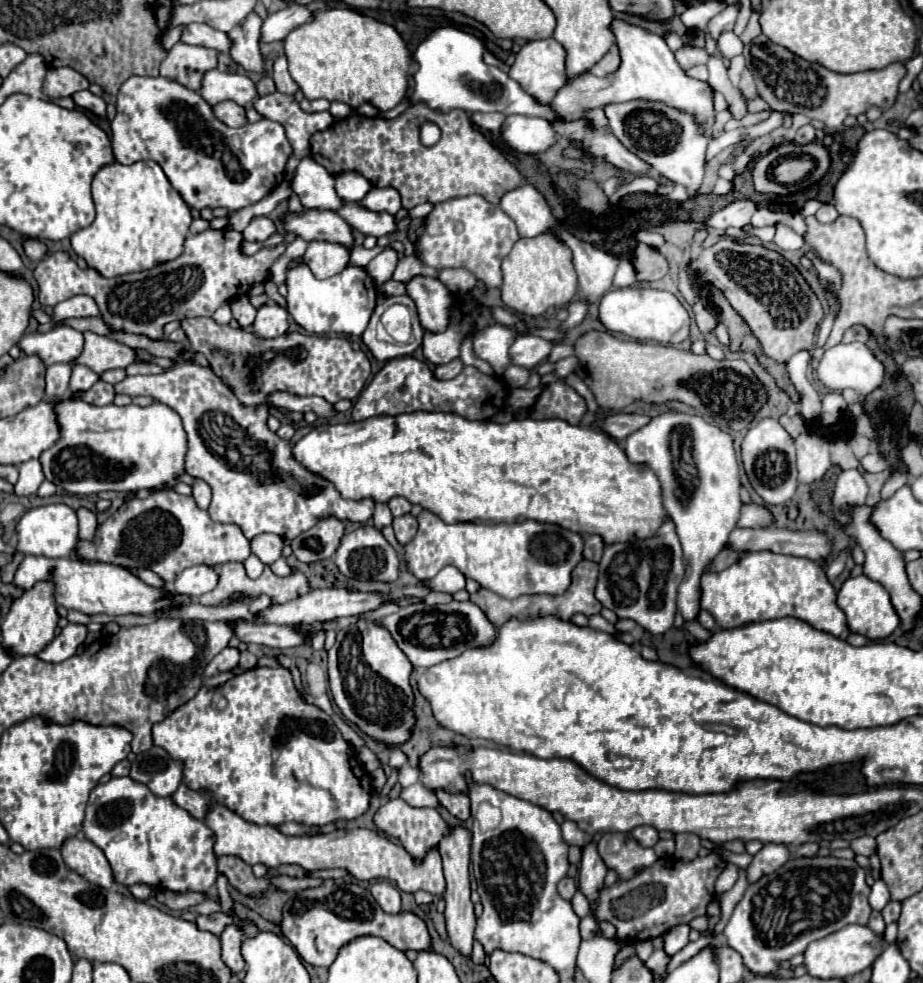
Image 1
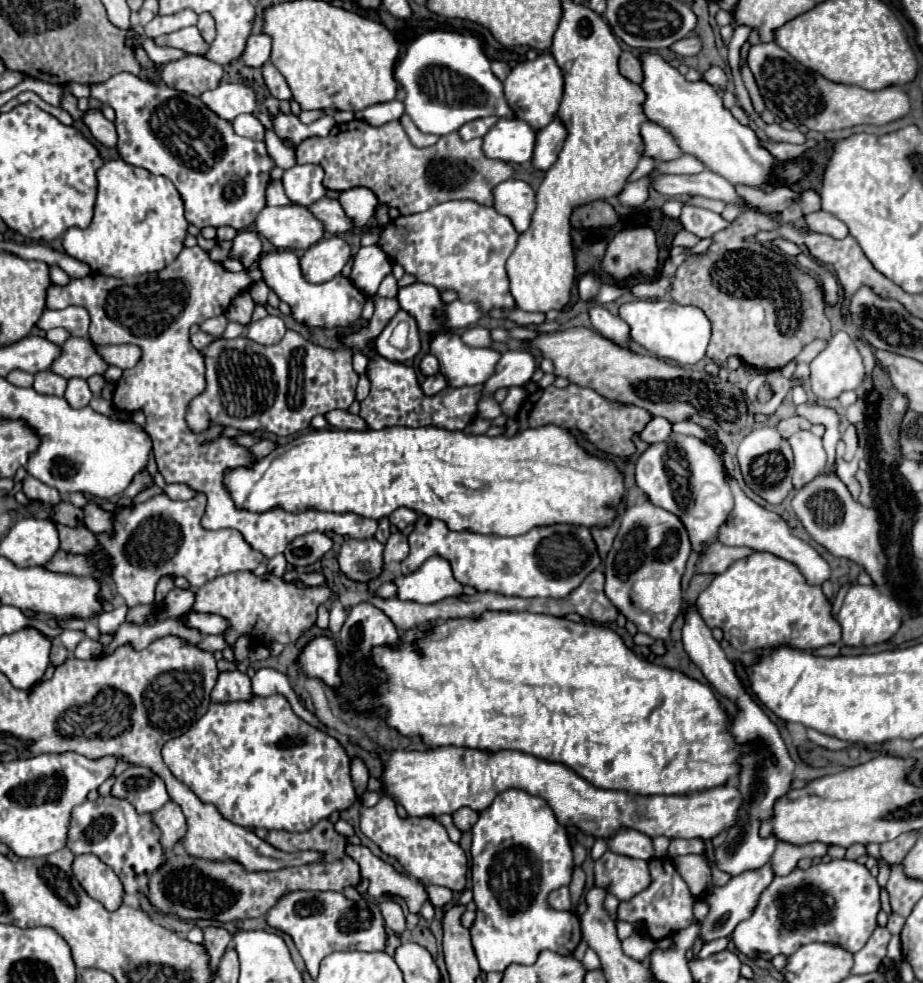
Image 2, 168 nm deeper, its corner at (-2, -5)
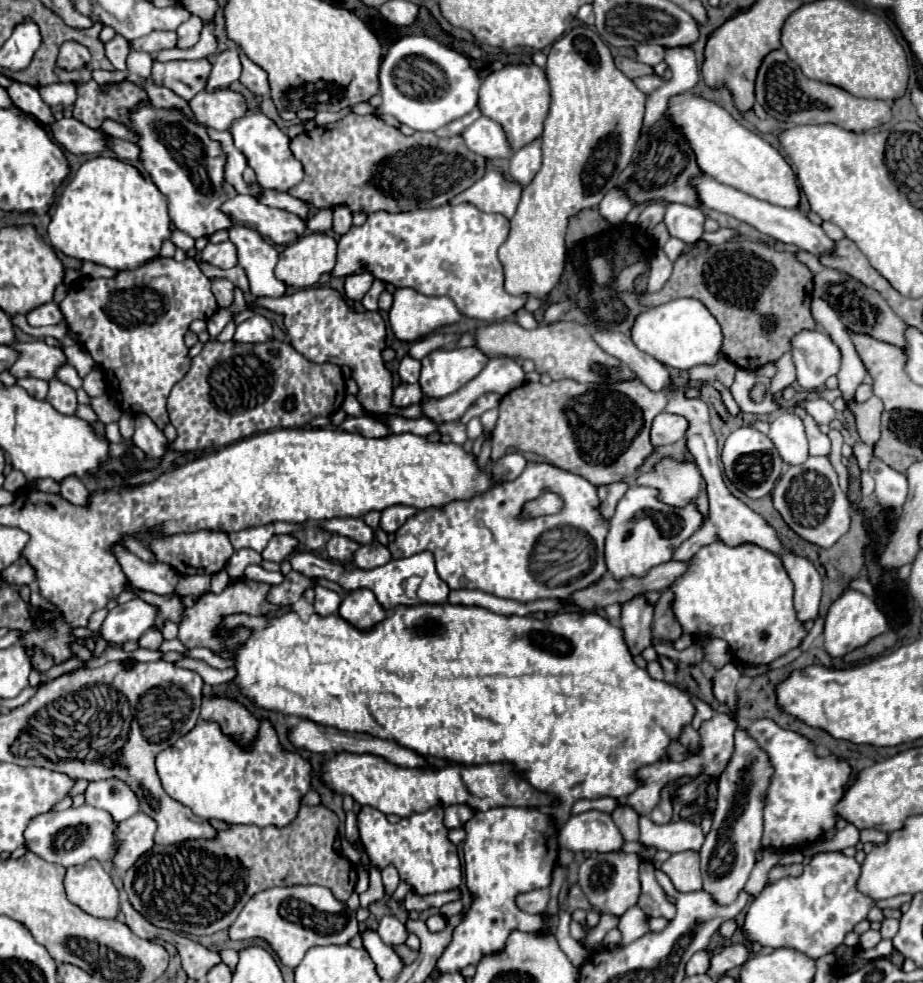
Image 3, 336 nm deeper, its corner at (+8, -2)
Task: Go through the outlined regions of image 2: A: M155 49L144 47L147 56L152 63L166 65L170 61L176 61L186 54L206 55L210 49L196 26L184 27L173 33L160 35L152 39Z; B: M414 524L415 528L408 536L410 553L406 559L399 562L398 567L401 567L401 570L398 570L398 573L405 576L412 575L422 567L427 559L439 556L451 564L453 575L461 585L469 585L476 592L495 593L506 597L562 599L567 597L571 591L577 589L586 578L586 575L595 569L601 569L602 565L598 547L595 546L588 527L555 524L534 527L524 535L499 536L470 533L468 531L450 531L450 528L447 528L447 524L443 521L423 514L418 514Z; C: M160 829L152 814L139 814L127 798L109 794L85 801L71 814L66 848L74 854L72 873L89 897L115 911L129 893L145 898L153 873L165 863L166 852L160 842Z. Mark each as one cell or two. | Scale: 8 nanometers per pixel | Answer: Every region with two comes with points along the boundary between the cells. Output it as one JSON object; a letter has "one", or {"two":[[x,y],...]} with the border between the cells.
{"A":{"two":[[156,46],[178,48],[185,54]]},"B":"one","C":{"two":[[75,855],[81,853],[96,854],[116,874],[123,887],[125,896]]}}

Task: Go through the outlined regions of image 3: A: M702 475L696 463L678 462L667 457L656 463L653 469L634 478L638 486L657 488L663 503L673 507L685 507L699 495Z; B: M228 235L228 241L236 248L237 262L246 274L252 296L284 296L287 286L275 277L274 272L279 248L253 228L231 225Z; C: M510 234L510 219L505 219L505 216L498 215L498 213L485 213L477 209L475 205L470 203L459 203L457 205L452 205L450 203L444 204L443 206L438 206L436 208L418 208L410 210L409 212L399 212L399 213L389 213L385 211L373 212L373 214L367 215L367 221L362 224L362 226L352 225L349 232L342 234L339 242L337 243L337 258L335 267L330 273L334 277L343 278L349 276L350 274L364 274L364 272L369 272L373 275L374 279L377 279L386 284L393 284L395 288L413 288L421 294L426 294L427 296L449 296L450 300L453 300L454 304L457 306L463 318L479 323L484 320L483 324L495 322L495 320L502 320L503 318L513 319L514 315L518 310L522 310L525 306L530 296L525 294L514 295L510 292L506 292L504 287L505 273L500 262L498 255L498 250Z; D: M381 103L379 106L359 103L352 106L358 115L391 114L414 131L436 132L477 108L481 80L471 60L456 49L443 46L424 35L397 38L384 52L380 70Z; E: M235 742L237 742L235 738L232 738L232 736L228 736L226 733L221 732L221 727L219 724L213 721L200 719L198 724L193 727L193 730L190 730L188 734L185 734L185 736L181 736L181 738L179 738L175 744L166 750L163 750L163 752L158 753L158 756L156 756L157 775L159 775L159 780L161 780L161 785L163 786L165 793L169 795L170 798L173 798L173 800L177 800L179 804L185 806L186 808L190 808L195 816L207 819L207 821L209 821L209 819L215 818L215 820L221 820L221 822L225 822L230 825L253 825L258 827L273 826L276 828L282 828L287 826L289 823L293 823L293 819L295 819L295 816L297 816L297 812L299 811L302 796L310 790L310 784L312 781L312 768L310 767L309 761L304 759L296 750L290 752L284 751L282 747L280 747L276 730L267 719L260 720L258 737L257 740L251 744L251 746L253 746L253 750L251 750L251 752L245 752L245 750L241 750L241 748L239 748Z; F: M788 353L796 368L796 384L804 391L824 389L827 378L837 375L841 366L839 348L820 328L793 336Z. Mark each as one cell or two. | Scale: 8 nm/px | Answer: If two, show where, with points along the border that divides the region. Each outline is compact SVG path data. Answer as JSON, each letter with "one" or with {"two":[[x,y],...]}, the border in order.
{"A":"one","B":"one","C":"one","D":"one","E":"one","F":"one"}

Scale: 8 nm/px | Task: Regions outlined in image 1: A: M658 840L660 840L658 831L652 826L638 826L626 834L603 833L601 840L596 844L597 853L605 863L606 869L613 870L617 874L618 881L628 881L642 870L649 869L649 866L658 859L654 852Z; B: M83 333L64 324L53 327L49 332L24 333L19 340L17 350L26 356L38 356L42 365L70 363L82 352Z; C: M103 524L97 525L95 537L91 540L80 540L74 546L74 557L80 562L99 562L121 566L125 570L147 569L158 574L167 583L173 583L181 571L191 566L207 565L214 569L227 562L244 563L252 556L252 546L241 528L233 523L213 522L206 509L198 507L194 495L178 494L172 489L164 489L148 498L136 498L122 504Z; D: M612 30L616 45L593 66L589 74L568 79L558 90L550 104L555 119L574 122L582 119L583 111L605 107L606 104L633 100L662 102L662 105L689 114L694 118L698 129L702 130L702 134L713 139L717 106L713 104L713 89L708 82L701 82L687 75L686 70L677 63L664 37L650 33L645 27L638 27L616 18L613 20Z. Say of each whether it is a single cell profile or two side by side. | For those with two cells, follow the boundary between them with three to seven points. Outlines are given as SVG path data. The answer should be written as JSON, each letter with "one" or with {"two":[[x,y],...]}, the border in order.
{"A":{"two":[[628,832],[645,847],[653,848]]},"B":"one","C":"one","D":{"two":[[615,45],[618,47],[620,56],[618,68],[604,76],[589,74]]}}

